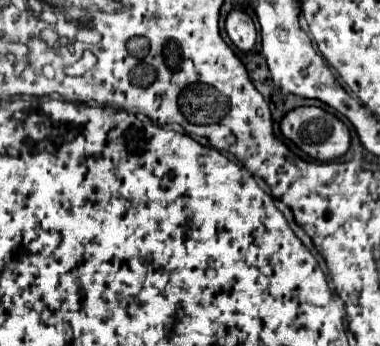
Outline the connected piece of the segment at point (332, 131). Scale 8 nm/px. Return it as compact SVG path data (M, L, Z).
M298 107L290 111L280 121L280 131L286 139L290 139L298 149L302 149L306 155L318 161L334 161L342 157L350 147L350 131L348 127L332 113L320 109L320 107Z

